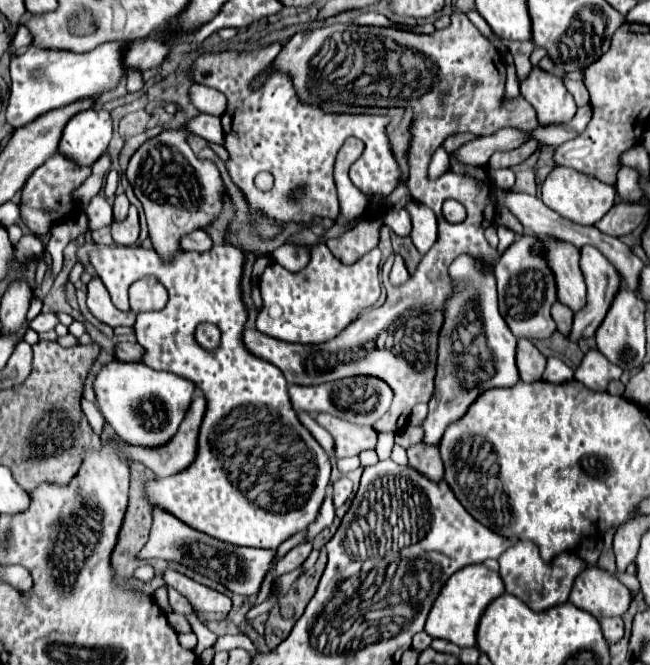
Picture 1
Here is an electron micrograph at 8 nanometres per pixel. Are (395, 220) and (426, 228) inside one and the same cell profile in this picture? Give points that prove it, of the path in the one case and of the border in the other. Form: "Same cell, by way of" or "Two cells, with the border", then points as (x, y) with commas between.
Two cells, with the border (404, 208), (410, 214), (410, 219), (412, 220), (412, 232), (410, 233), (410, 236)

